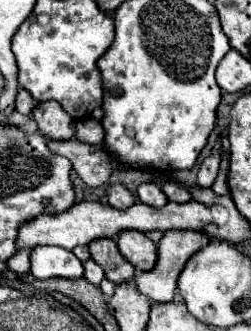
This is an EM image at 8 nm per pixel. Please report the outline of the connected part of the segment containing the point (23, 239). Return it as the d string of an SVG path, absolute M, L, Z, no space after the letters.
M190 200L184 204L168 202L162 208L152 208L142 202L136 202L134 206L126 210L116 210L110 204L100 204L100 202L78 202L70 210L62 214L52 214L52 216L42 216L34 218L34 222L26 222L18 234L18 250L22 248L36 248L36 246L62 246L66 250L72 250L74 246L88 244L94 238L112 238L118 236L124 230L138 230L138 232L150 232L150 230L180 230L180 228L192 228L192 230L202 230L206 224L216 224L220 226L222 222L228 220L228 210L222 204L206 206L202 202Z

